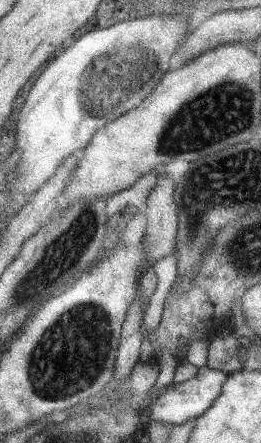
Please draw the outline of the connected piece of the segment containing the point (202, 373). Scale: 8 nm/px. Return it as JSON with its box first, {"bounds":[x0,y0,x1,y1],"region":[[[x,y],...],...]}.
{"bounds":[148,365,229,425],"region":[[[206,365],[198,368],[195,377],[186,379],[182,382],[174,382],[167,386],[165,393],[158,395],[156,399],[148,402],[148,421],[160,421],[161,423],[171,423],[171,425],[179,425],[187,419],[195,419],[211,407],[215,401],[217,394],[220,392],[221,384],[229,375],[224,371],[209,369]]]}

